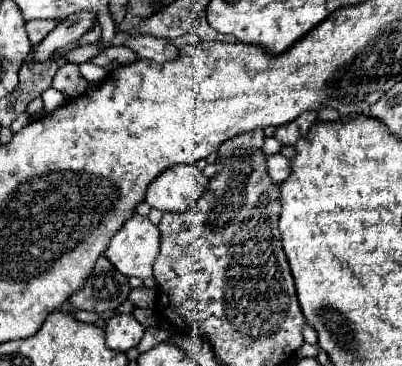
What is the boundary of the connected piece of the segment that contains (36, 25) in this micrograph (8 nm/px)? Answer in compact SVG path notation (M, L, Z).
M31 20L27 22L27 34L29 34L29 40L33 46L37 46L41 42L41 38L51 32L59 22L63 20Z

